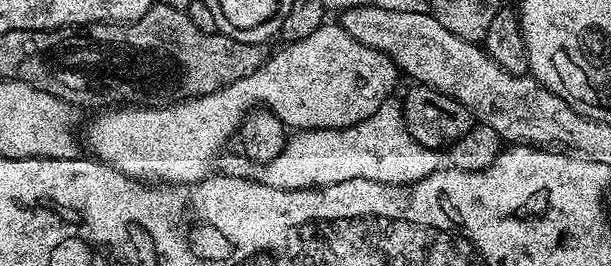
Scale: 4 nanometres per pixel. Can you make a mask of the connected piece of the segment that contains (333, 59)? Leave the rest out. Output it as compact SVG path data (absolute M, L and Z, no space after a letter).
M325 24L318 28L318 32L314 32L311 36L305 36L304 39L297 42L290 42L281 45L281 50L276 55L265 57L262 65L254 72L250 72L250 76L242 76L242 80L234 80L234 84L226 84L220 90L215 90L209 94L200 94L197 98L188 98L185 102L174 102L167 106L137 106L135 104L124 104L119 108L108 108L100 114L88 126L88 142L86 138L86 146L90 149L91 157L105 162L108 166L113 166L115 170L120 170L126 176L138 178L142 182L149 184L171 184L173 186L185 186L191 182L201 182L203 178L209 177L217 169L218 159L225 149L224 146L228 142L228 137L235 135L239 131L240 123L244 117L257 107L272 110L274 116L278 116L284 122L285 127L291 128L293 131L301 130L342 130L347 126L358 125L360 121L366 120L368 117L374 116L375 112L380 108L384 101L391 99L394 92L392 89L396 86L396 76L398 69L390 55L384 54L382 51L375 50L374 47L368 47L366 44L359 43L358 40L350 36L350 32L346 31L339 24Z

